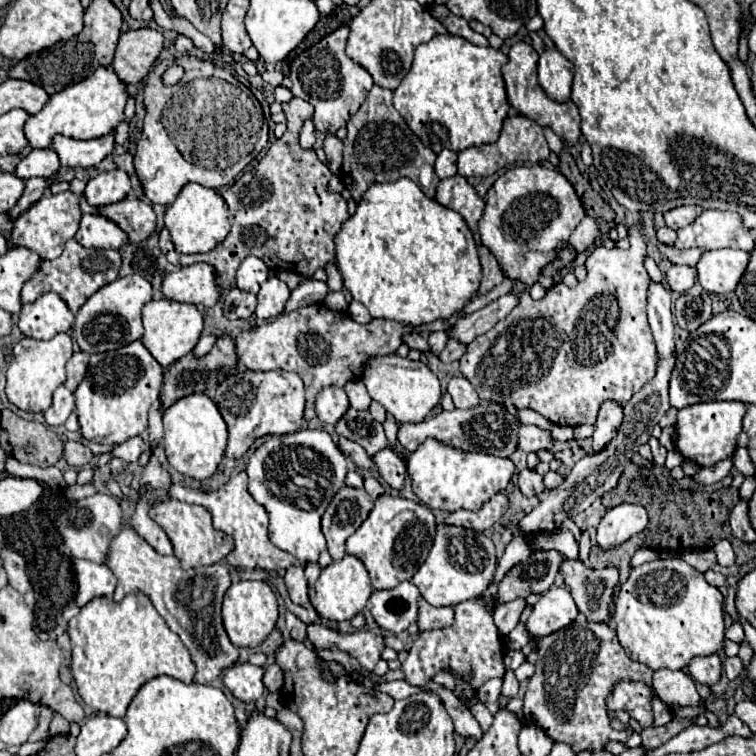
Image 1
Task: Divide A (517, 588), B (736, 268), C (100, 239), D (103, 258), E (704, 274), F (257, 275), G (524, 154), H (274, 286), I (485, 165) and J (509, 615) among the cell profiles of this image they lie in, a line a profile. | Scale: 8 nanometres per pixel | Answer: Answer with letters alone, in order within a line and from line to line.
A
B E
C
D
F
G I
H
J

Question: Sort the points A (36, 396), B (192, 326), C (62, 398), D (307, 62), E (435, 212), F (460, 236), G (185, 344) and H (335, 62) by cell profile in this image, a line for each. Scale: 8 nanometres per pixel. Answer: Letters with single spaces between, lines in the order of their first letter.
A
B G
C
D H
E F

